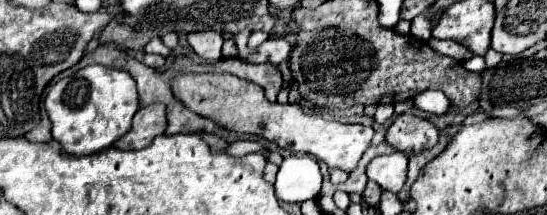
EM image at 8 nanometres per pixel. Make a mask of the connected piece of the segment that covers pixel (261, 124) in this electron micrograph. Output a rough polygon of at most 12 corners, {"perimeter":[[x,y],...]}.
{"perimeter":[[180,72],[174,96],[228,130],[352,172],[372,126],[270,104],[232,74]]}

